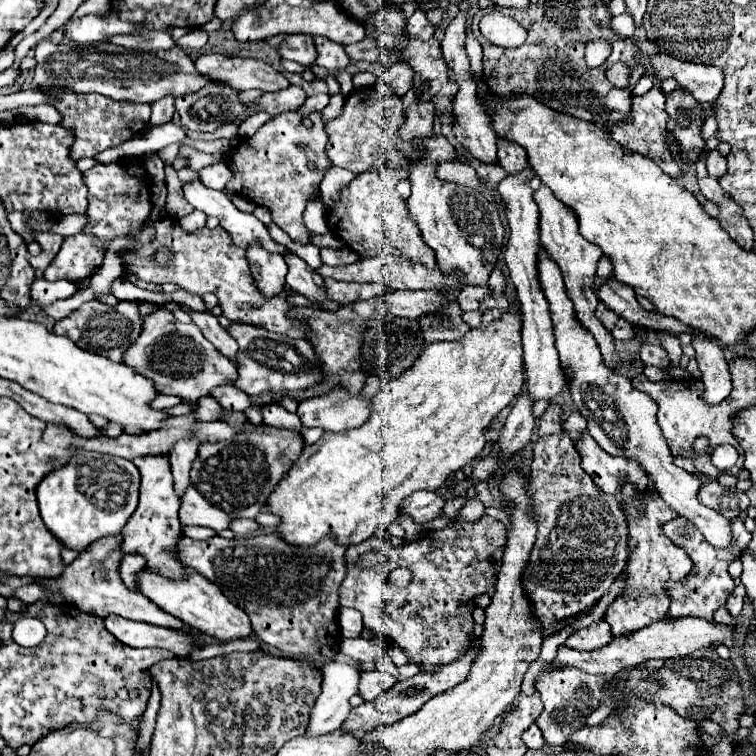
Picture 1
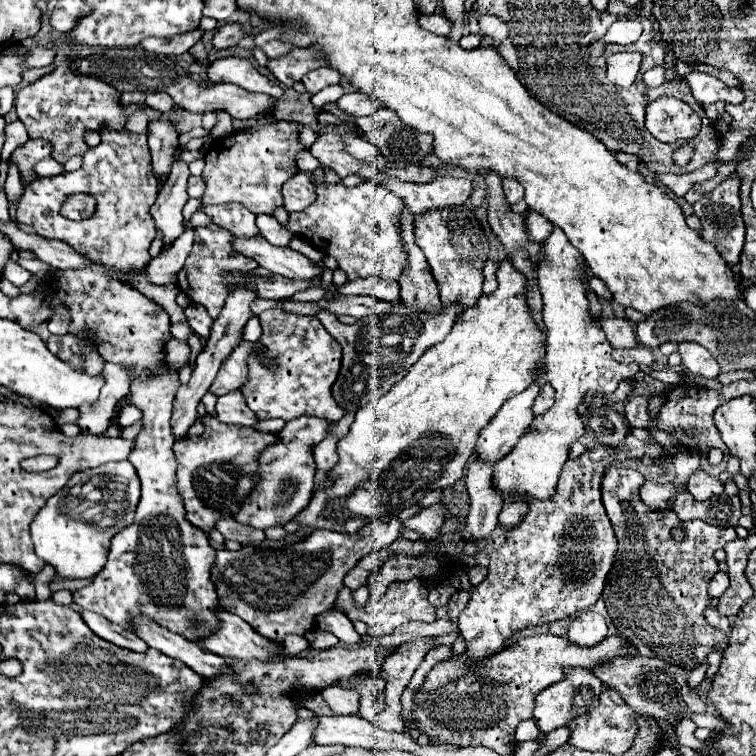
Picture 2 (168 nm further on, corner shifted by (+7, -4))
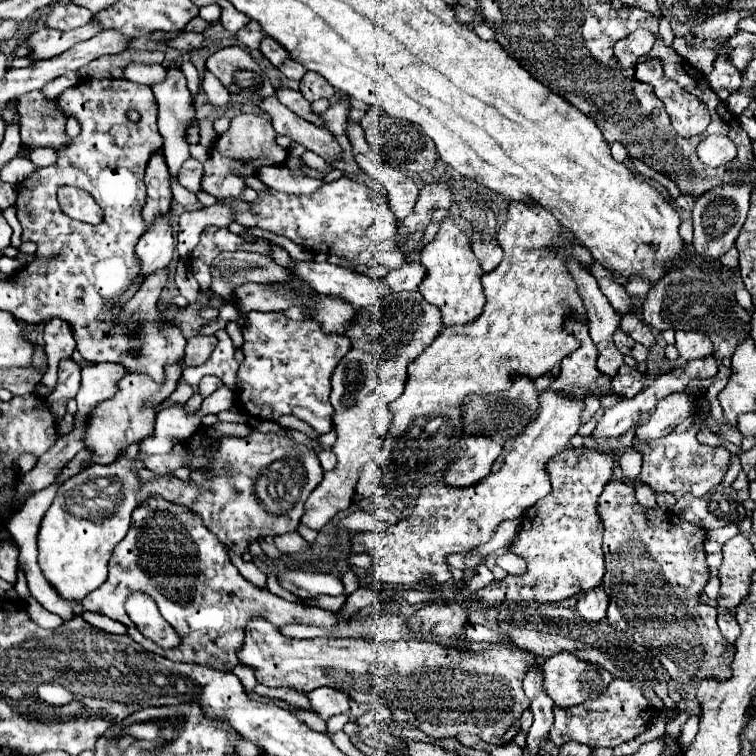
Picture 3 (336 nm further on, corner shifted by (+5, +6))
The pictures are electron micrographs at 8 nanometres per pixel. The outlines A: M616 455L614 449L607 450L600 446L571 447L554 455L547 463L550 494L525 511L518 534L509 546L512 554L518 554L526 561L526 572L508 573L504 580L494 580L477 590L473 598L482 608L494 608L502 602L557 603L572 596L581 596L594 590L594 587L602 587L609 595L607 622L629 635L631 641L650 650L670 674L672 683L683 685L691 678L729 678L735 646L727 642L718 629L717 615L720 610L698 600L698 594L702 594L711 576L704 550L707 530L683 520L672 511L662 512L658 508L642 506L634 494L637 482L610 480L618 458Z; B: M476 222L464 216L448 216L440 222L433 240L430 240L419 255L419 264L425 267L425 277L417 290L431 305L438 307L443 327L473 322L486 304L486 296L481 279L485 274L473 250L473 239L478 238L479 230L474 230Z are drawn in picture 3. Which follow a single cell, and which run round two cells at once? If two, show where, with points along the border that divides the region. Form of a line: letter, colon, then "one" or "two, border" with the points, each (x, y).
A: two, border (610, 480), (603, 487), (597, 505), (604, 530), (601, 586)
B: one

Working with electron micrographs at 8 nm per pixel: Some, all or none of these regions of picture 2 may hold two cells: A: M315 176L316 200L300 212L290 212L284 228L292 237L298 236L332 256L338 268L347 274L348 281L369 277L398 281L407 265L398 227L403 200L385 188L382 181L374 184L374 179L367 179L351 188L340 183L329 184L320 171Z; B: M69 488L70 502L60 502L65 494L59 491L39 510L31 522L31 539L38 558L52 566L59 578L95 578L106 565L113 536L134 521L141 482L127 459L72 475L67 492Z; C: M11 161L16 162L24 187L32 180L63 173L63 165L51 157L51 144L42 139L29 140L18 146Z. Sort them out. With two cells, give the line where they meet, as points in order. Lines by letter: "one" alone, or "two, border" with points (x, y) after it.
A: one
B: one
C: two, border (50, 157), (42, 157), (32, 167), (33, 172), (39, 178)

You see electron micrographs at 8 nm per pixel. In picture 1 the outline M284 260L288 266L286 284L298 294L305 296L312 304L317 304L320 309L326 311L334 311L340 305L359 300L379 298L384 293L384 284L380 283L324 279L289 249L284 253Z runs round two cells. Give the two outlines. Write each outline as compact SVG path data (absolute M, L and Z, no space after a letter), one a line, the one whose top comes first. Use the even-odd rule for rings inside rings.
M286 250L284 260L287 263L286 284L310 300L312 304L317 304L320 309L334 311L340 305L332 303L324 295L324 278L315 269L308 266L305 261L291 250Z
M324 279L324 295L332 303L346 305L359 300L379 298L384 292L384 284L375 282L345 282L342 280Z

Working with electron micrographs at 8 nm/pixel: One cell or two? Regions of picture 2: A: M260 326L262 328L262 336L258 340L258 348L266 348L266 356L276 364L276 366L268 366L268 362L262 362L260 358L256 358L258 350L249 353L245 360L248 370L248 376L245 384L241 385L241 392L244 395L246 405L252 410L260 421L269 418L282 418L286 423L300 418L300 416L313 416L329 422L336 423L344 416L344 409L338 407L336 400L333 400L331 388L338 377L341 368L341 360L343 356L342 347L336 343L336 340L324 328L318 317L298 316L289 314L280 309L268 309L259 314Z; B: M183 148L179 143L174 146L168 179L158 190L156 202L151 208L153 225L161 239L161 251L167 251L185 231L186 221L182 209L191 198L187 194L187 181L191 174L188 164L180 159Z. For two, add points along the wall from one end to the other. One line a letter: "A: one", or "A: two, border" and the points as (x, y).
A: one
B: one

